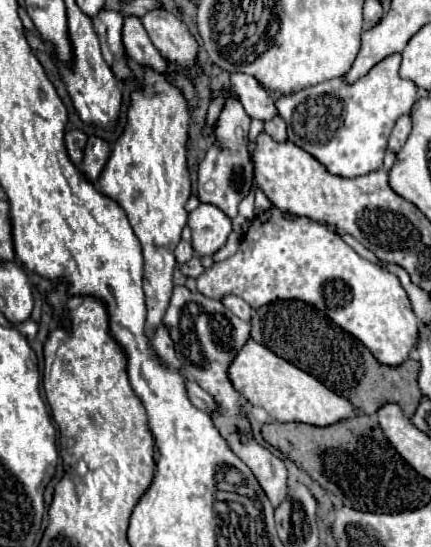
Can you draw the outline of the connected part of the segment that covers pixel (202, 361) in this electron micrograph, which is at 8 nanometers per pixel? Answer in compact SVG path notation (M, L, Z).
M175 286L163 324L169 328L169 336L181 362L181 372L187 372L189 378L193 378L207 394L213 396L217 408L215 412L211 412L211 418L219 434L225 438L225 442L229 442L233 454L237 454L237 458L241 458L255 474L271 504L279 506L287 498L287 468L281 458L273 456L265 446L257 444L257 440L253 438L251 424L241 412L241 394L233 388L227 376L227 370L233 358L237 356L237 350L241 350L241 346L245 346L245 342L249 340L249 322L237 318L217 300L211 300L199 292L193 294L185 286Z

